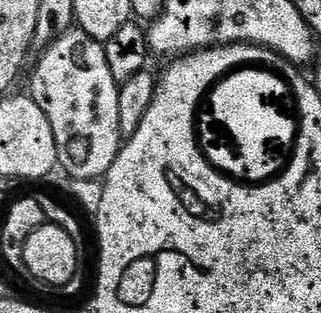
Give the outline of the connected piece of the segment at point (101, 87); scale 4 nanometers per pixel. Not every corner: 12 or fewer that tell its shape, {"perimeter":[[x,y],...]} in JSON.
{"perimeter":[[72,28],[42,50],[29,96],[58,168],[106,177],[121,148],[104,42]]}

